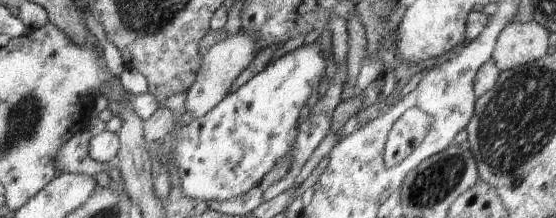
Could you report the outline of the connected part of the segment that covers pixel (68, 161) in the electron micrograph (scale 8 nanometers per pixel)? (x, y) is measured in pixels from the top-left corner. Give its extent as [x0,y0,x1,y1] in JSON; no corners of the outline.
[54,130,117,177]

